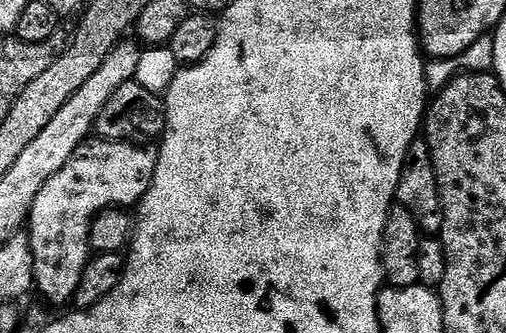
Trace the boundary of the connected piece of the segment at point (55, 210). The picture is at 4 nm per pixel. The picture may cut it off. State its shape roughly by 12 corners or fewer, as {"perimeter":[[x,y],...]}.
{"perimeter":[[86,140],[29,209],[33,280],[72,303],[100,210],[133,208],[157,150]]}

